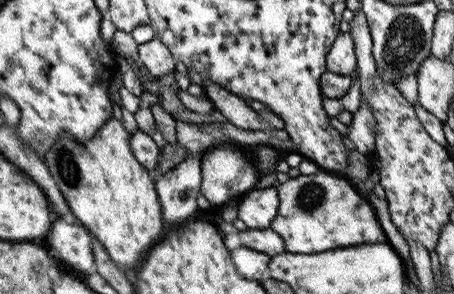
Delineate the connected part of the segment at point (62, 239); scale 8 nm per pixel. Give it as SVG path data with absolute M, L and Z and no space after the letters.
M57 220L49 232L49 250L74 270L87 273L94 264L92 235L76 221Z

